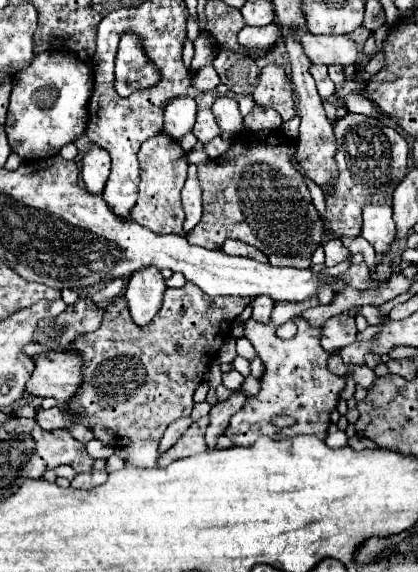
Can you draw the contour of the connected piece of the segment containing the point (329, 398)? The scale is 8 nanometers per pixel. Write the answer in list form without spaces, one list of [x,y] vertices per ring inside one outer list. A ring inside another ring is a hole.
[[[320,287],[314,299],[306,299],[302,303],[276,301],[268,323],[258,323],[254,319],[246,321],[244,337],[258,351],[258,357],[264,364],[264,375],[260,379],[260,393],[246,399],[244,407],[232,417],[226,429],[226,435],[234,441],[234,445],[252,445],[262,435],[272,437],[274,441],[296,435],[314,435],[318,439],[326,437],[330,413],[336,409],[338,395],[344,389],[344,377],[338,377],[328,371],[328,353],[320,347],[320,329],[310,327],[302,319],[302,311],[318,305],[328,305],[332,297],[332,287]],[[290,319],[294,319],[294,323],[298,325],[298,335],[290,341],[282,341],[280,337],[276,337],[276,329],[282,325],[282,321]],[[276,415],[292,415],[296,419],[296,425],[278,429],[276,425],[272,425],[272,419]]]

